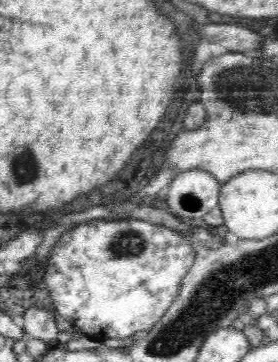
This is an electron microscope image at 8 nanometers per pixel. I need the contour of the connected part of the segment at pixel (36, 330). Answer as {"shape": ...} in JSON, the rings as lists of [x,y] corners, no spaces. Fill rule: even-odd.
{"shape":[[[30,308],[26,310],[24,317],[24,332],[27,338],[38,338],[47,344],[56,344],[58,334],[58,322],[50,310],[42,308]]]}

